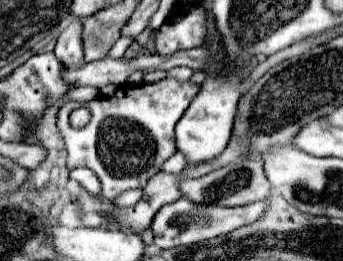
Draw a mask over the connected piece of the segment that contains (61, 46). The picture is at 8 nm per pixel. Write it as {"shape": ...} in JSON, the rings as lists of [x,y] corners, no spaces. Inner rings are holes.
{"shape":[[[73,20],[61,34],[55,46],[55,56],[65,68],[79,68],[83,64],[83,46],[79,38],[79,22]]]}

